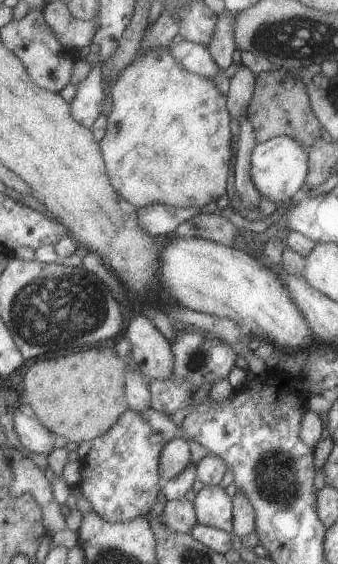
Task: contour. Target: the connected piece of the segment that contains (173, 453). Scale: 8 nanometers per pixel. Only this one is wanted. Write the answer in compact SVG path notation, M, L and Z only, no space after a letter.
M183 438L170 439L161 447L158 457L158 472L165 481L181 473L196 458Z

